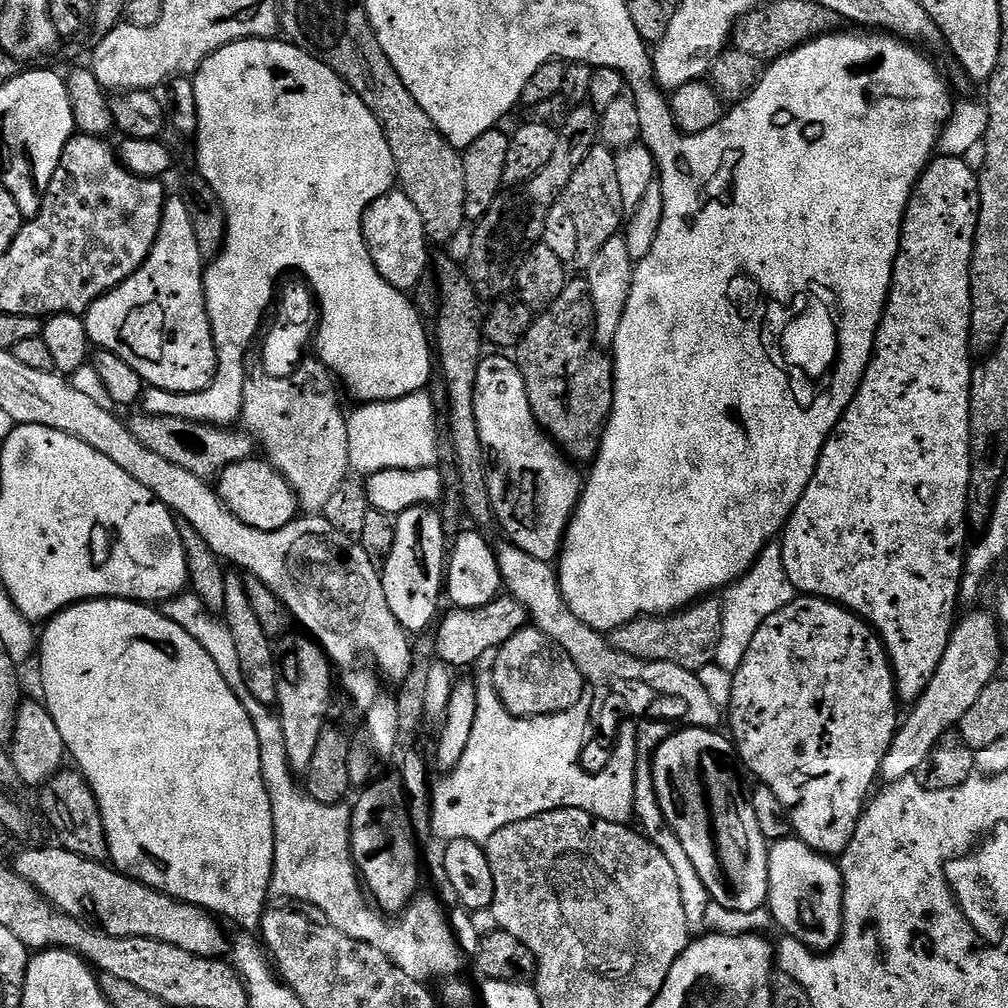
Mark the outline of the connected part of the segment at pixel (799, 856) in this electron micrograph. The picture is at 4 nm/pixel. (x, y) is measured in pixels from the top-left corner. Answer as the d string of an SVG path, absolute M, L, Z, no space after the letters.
M799 838L777 840L768 849L768 903L776 924L787 935L795 936L807 948L831 950L840 942L844 932L844 874L835 859L816 852Z

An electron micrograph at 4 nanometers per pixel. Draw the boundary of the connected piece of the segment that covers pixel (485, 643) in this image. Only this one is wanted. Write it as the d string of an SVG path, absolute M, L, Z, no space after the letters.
M507 594L497 595L481 608L452 606L449 609L448 613L445 611L439 617L434 628L437 656L435 659L452 670L468 668L471 664L478 663L487 652L488 655L495 653L497 648L510 642L510 638L514 638L514 634L518 634L529 623L528 612L513 596Z

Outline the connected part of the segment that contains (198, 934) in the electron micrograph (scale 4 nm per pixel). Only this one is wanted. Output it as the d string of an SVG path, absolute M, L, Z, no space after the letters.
M53 846L22 853L14 863L14 871L33 884L59 912L78 917L93 916L88 918L108 936L151 938L211 960L229 955L230 936L224 933L225 925L213 913L195 908L193 904L181 904L165 892L147 888L107 863L87 860L70 850Z

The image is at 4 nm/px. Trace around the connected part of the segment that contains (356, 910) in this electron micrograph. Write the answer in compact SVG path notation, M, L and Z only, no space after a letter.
M191 590L185 591L172 600L163 601L162 611L166 618L170 618L170 622L178 622L178 626L182 626L182 630L186 630L190 634L190 638L194 638L194 642L198 642L198 646L202 646L202 650L206 650L206 654L210 654L210 658L214 658L219 672L222 673L222 678L226 678L226 682L230 686L230 690L234 690L238 702L242 702L242 706L246 706L246 714L250 714L250 722L254 722L254 734L258 734L258 750L262 758L262 778L266 782L266 790L270 794L270 806L274 814L274 874L272 875L271 895L273 897L284 896L280 898L288 902L318 906L318 910L328 919L329 924L333 924L335 928L342 930L342 934L346 934L358 942L366 942L370 946L382 950L382 954L386 954L386 958L390 958L390 962L394 962L394 966L398 966L398 970L406 970L406 974L410 974L410 978L421 982L432 982L435 976L455 977L459 973L456 971L460 968L462 953L459 944L456 943L456 936L452 932L444 905L435 895L420 894L404 908L399 918L389 919L373 903L361 881L359 872L356 871L356 864L352 860L352 808L347 803L317 804L310 802L307 791L302 790L301 785L300 788L296 785L297 777L288 764L286 738L282 735L282 722L279 715L269 705L254 698L254 694L250 692L248 678L242 674L233 635L224 620L217 613L210 611L202 598L196 596Z

